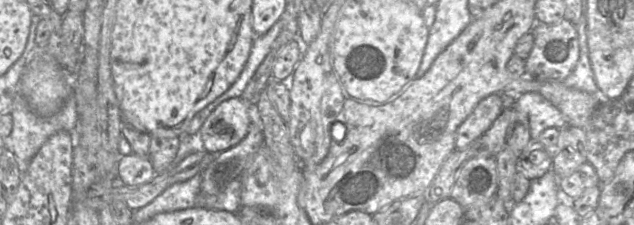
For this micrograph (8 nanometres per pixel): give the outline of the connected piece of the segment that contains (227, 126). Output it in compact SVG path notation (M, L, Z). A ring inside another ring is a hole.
M241 97L230 98L220 103L207 117L201 126L200 135L205 151L219 154L242 141L252 123L252 107Z

